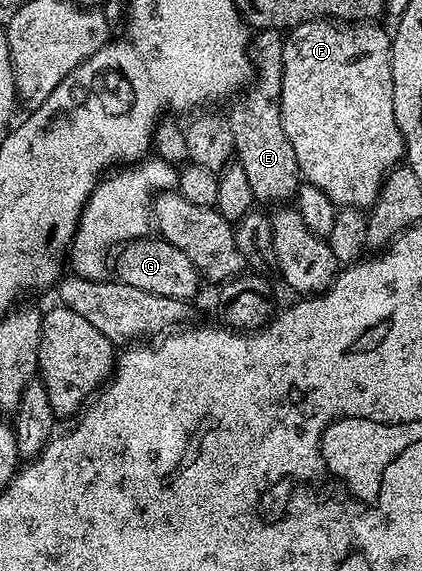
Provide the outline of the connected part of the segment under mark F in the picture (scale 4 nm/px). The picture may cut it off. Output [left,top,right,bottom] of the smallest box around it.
[282,18,406,209]

